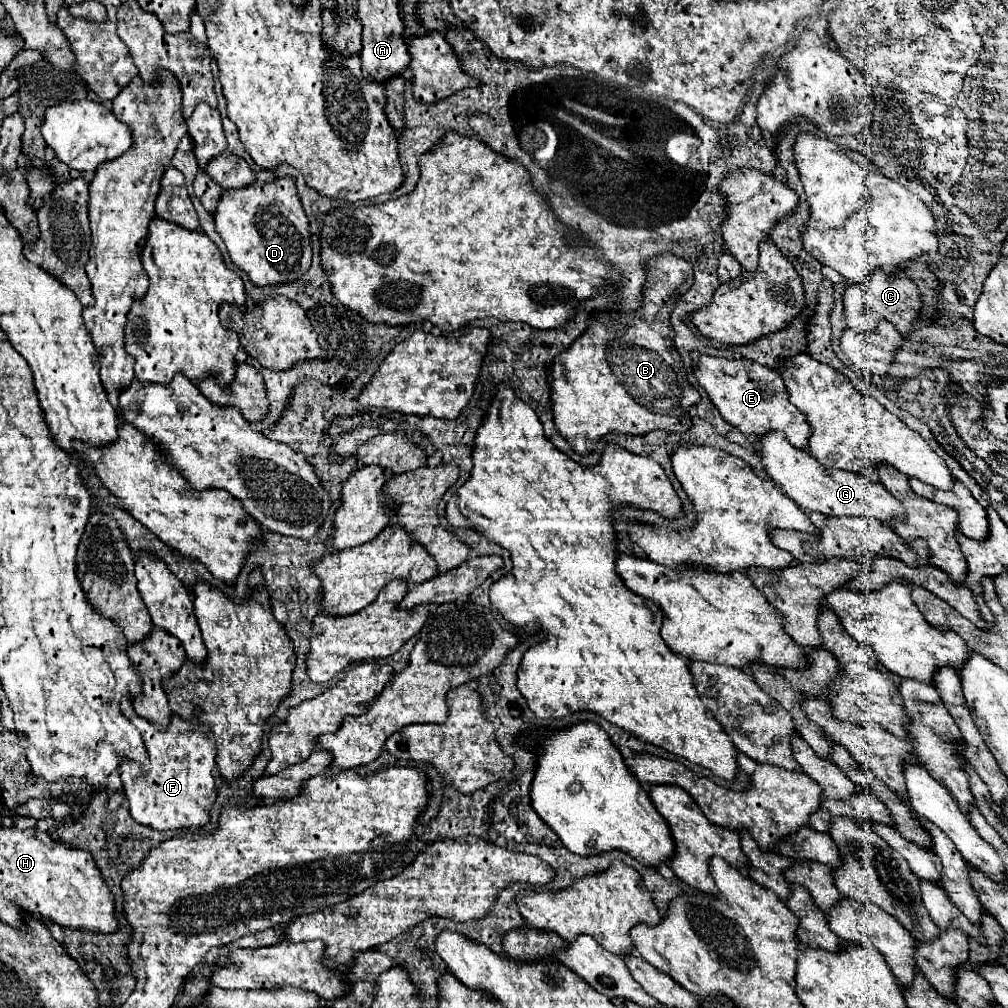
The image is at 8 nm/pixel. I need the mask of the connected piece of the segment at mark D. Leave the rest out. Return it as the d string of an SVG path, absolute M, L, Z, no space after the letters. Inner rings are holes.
M290 174L272 182L256 180L242 190L224 190L214 212L214 222L232 262L258 286L294 282L310 268L308 218L296 192L296 180Z

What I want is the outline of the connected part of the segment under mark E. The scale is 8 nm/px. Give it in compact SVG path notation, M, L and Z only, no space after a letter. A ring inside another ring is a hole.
M692 354L692 360L696 362L696 366L692 368L698 384L706 390L708 398L718 408L722 418L732 426L740 428L742 434L762 436L768 430L780 430L786 434L792 446L796 448L808 446L810 426L802 416L802 412L794 404L790 404L786 386L778 370L772 370L768 366L762 366L746 358L730 360L730 358L714 358L706 354Z

